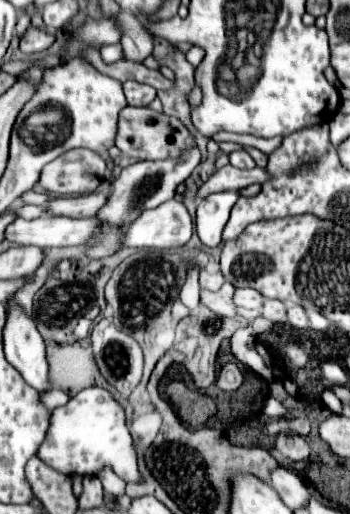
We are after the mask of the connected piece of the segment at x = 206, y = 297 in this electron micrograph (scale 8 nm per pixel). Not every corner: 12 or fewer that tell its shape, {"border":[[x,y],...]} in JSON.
{"border":[[234,286],[204,290],[200,302],[218,316],[234,316]]}

